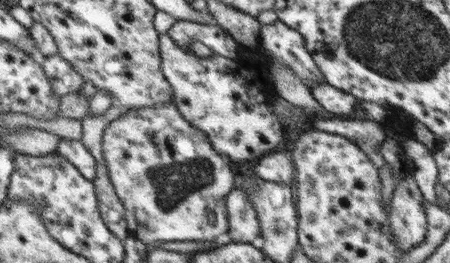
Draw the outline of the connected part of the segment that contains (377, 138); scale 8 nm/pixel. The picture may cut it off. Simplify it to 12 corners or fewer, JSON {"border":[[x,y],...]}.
{"border":[[314,117],[315,130],[341,135],[386,164],[384,127],[369,117],[355,121]]}

